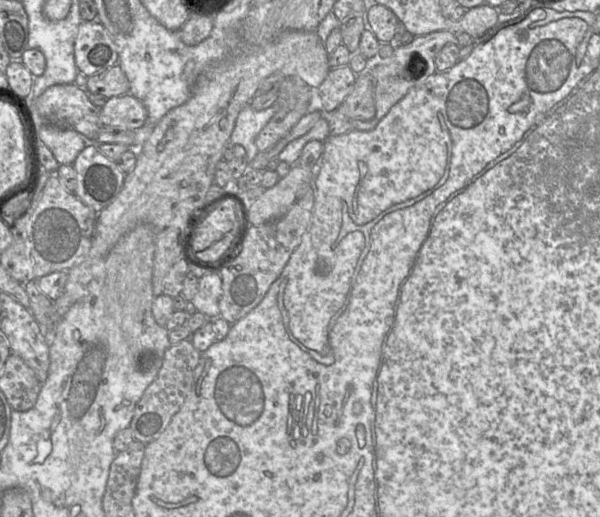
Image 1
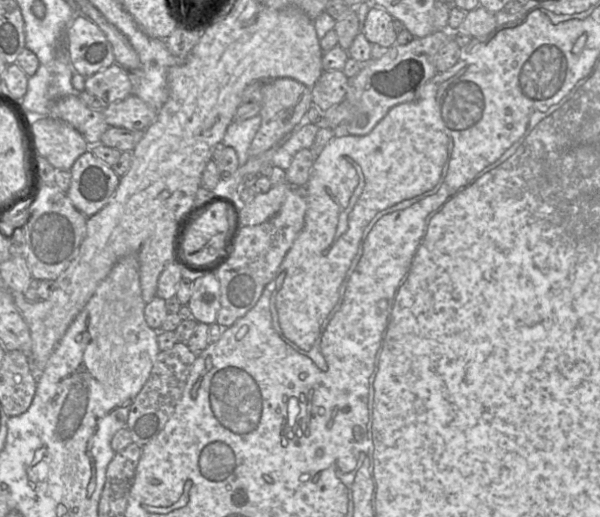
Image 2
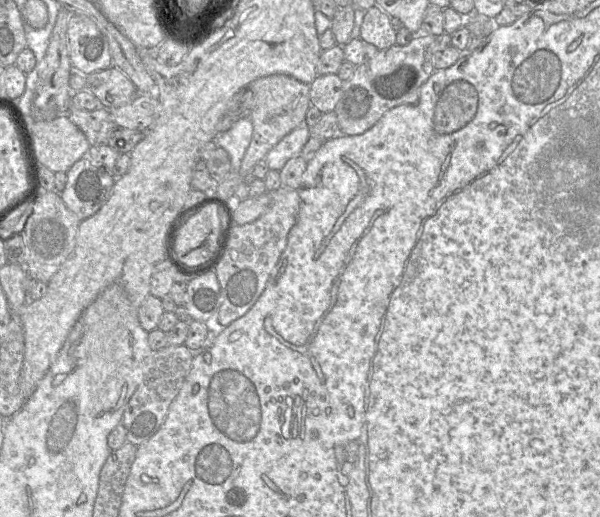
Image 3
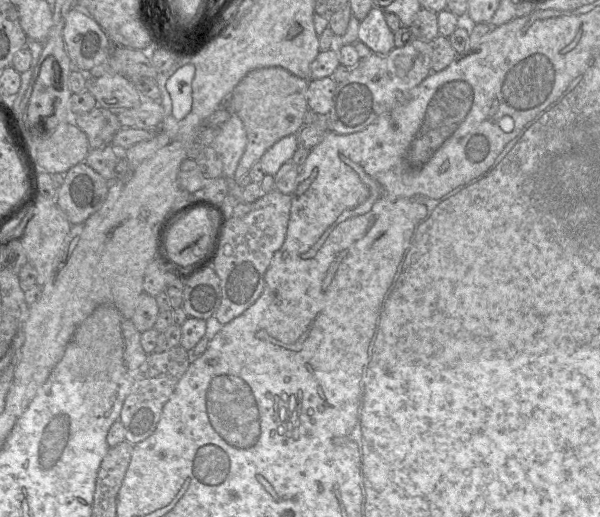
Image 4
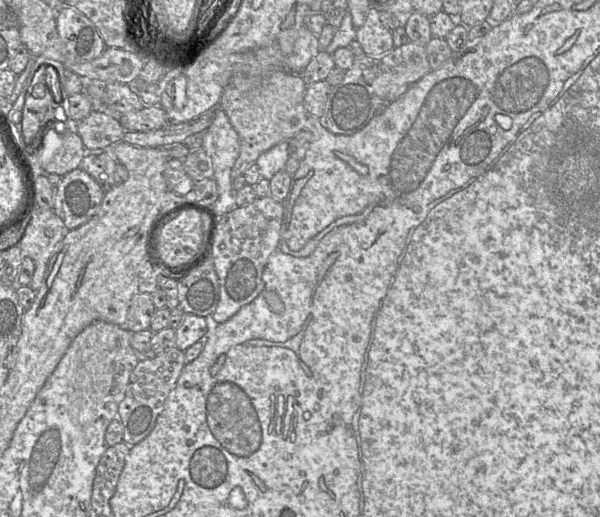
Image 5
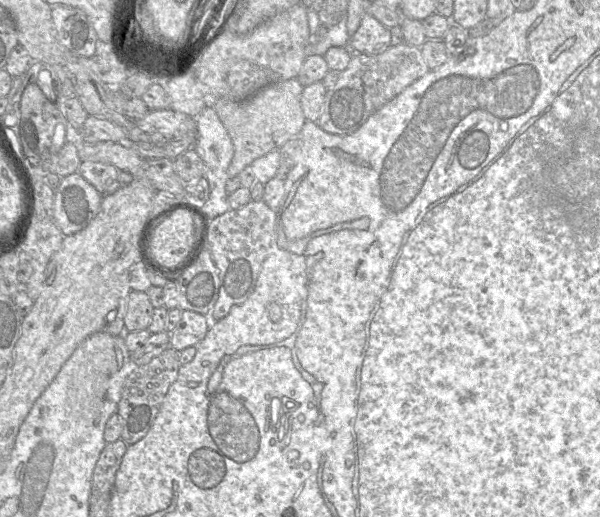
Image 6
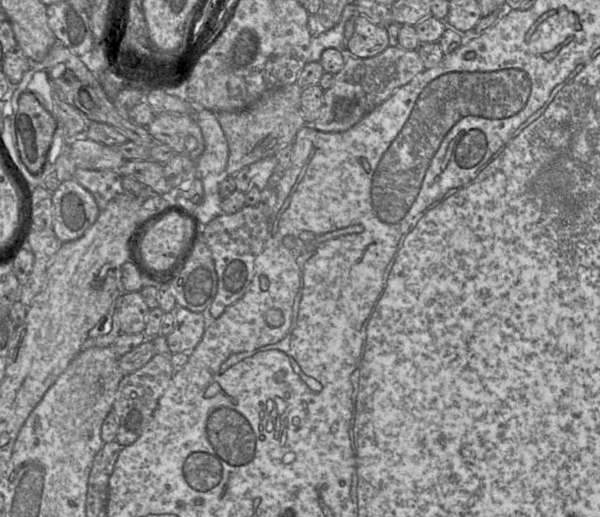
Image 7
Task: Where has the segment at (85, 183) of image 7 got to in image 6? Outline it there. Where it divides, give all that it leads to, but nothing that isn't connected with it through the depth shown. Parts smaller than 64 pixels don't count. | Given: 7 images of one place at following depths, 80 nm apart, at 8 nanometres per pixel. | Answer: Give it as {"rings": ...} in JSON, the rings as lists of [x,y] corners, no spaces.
{"rings":[[[82,161],[78,173],[103,196],[115,193],[120,187],[118,169],[107,163]]]}

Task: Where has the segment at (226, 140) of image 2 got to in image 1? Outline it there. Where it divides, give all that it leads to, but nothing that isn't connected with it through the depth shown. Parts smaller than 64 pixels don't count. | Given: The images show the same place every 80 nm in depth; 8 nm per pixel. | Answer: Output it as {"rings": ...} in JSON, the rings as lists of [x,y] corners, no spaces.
{"rings":[[[277,101],[269,108],[260,111],[254,110],[247,104],[238,113],[230,135],[230,143],[239,144],[245,149],[248,163],[250,163],[259,152],[255,143],[257,135],[276,111]]]}

